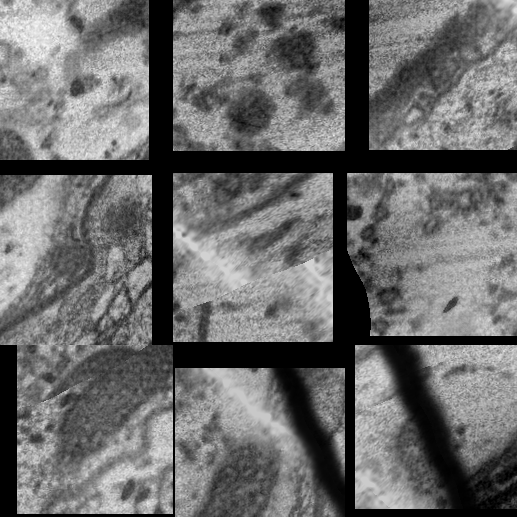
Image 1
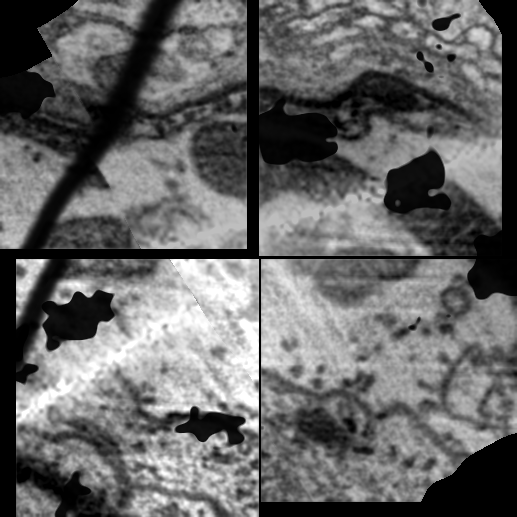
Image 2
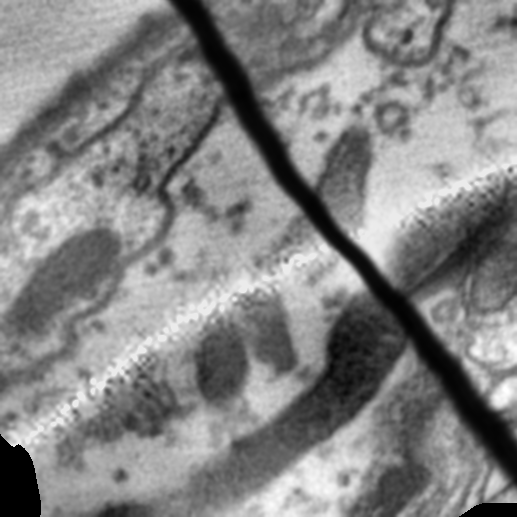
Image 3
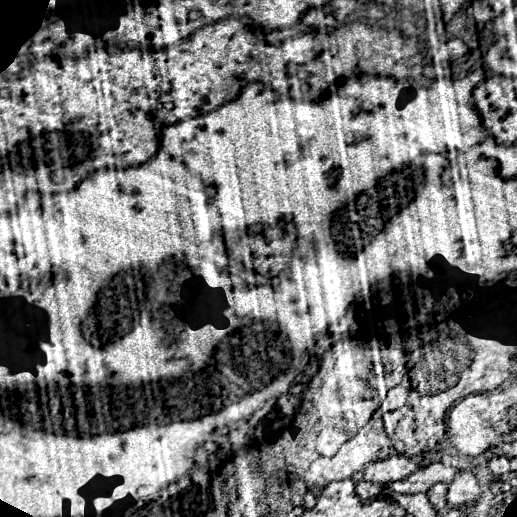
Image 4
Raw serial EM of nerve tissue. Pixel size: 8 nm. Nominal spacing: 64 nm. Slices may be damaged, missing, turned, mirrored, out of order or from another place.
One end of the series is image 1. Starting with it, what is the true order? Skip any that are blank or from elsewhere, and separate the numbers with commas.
1, 3, 4, 2

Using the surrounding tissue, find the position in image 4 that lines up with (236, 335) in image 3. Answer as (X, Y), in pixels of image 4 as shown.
(141, 294)

